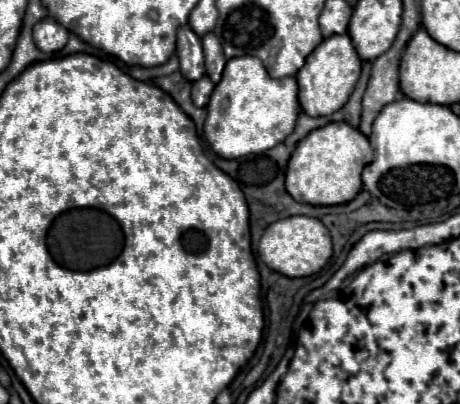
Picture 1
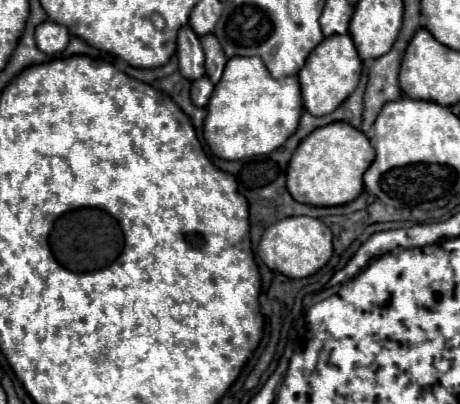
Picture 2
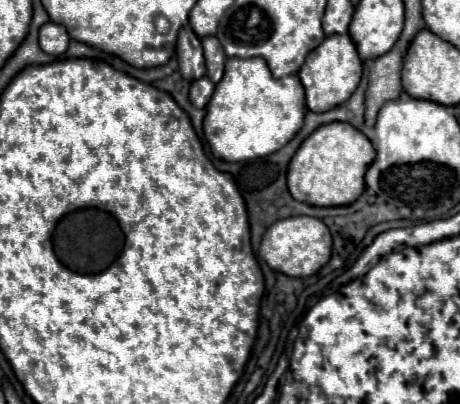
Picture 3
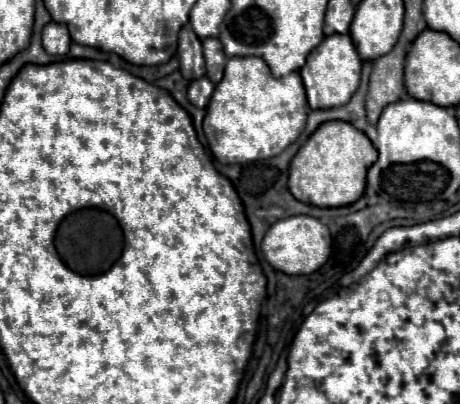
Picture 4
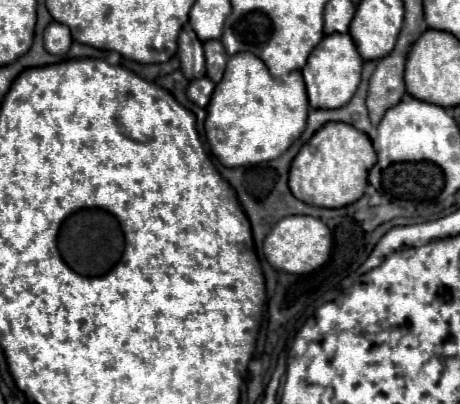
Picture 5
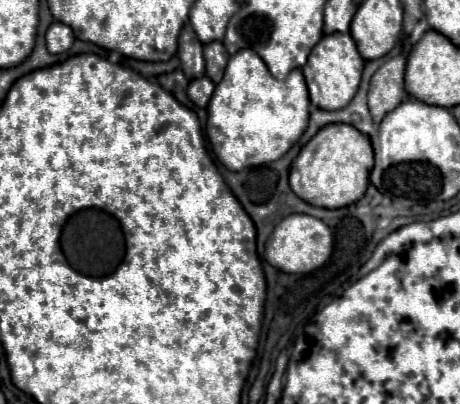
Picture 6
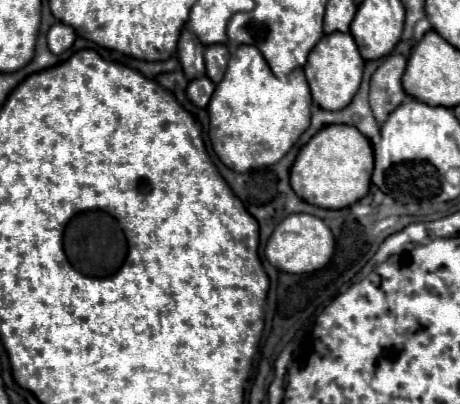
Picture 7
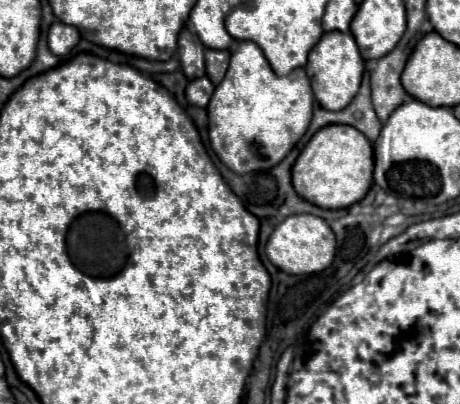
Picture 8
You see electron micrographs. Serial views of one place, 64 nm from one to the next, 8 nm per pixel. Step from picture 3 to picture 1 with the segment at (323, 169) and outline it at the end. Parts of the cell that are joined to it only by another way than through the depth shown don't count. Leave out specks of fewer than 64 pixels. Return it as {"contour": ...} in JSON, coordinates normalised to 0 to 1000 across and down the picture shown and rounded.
{"contour":[[[717,302],[700,317],[678,322],[657,342],[635,376],[622,416],[622,470],[643,500],[683,510],[726,510],[770,495],[787,465],[783,426],[809,401],[809,366],[800,342],[757,312],[752,302]]]}

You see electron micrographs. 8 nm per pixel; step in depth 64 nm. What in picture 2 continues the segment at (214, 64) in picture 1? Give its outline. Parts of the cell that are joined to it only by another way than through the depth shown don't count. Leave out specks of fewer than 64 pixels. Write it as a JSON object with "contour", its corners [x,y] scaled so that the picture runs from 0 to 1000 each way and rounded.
{"contour":[[[448,84],[435,94],[439,104],[439,119],[443,119],[443,134],[448,134],[448,188],[474,208],[478,188],[483,188],[483,173],[487,173],[487,158],[491,158],[491,139],[487,139],[487,124],[478,119],[478,104],[470,99],[465,84]]]}

